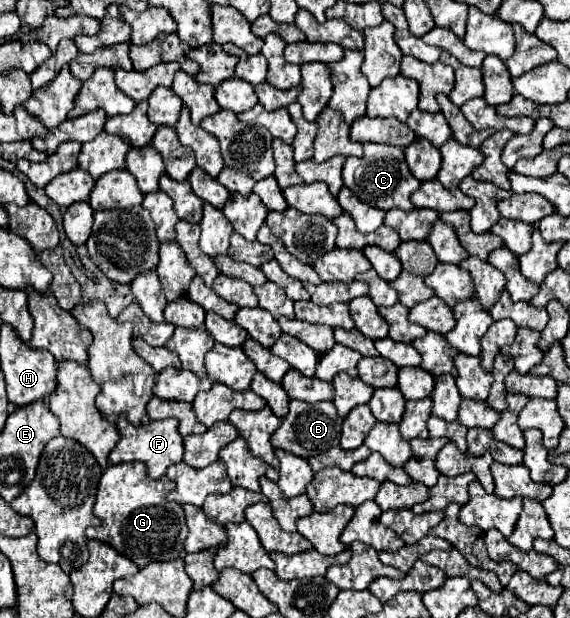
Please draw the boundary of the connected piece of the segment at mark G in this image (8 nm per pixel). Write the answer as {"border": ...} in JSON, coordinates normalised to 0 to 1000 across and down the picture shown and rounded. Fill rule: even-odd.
{"border":[[[233,746],[216,752],[191,752],[181,765],[170,791],[170,811],[163,830],[177,840],[174,853],[156,853],[153,869],[184,875],[209,895],[226,901],[244,917],[265,908],[300,908],[325,898],[321,879],[328,869],[328,850],[321,820],[293,811],[296,794],[307,782],[293,772],[265,775],[254,749]]]}

